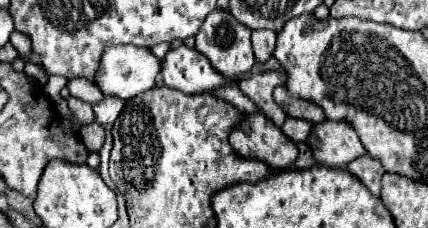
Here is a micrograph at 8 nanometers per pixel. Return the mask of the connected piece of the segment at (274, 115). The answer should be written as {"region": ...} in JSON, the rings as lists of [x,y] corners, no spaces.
{"region":[[[268,70],[254,76],[244,76],[240,80],[240,90],[276,124],[282,126],[288,118],[286,112],[278,108],[278,104],[272,100],[272,90],[280,84],[286,84],[288,74],[284,70]]]}

